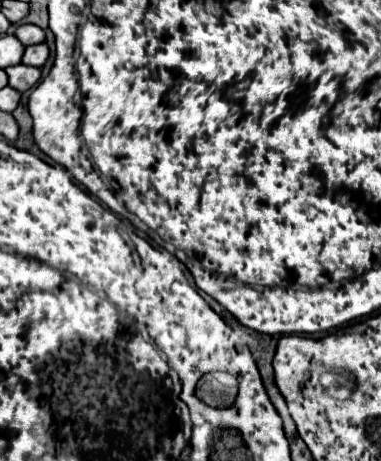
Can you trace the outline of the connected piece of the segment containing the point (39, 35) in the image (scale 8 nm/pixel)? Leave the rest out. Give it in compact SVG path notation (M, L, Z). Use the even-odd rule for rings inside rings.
M20 25L14 35L22 45L36 45L44 41L44 31L36 25Z

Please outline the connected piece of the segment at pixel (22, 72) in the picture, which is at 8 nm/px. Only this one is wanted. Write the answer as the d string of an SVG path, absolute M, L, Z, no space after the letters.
M24 63L20 65L14 65L14 67L6 67L4 69L6 75L8 75L8 85L20 93L28 91L30 87L34 87L40 79L40 69L36 67L28 67Z

